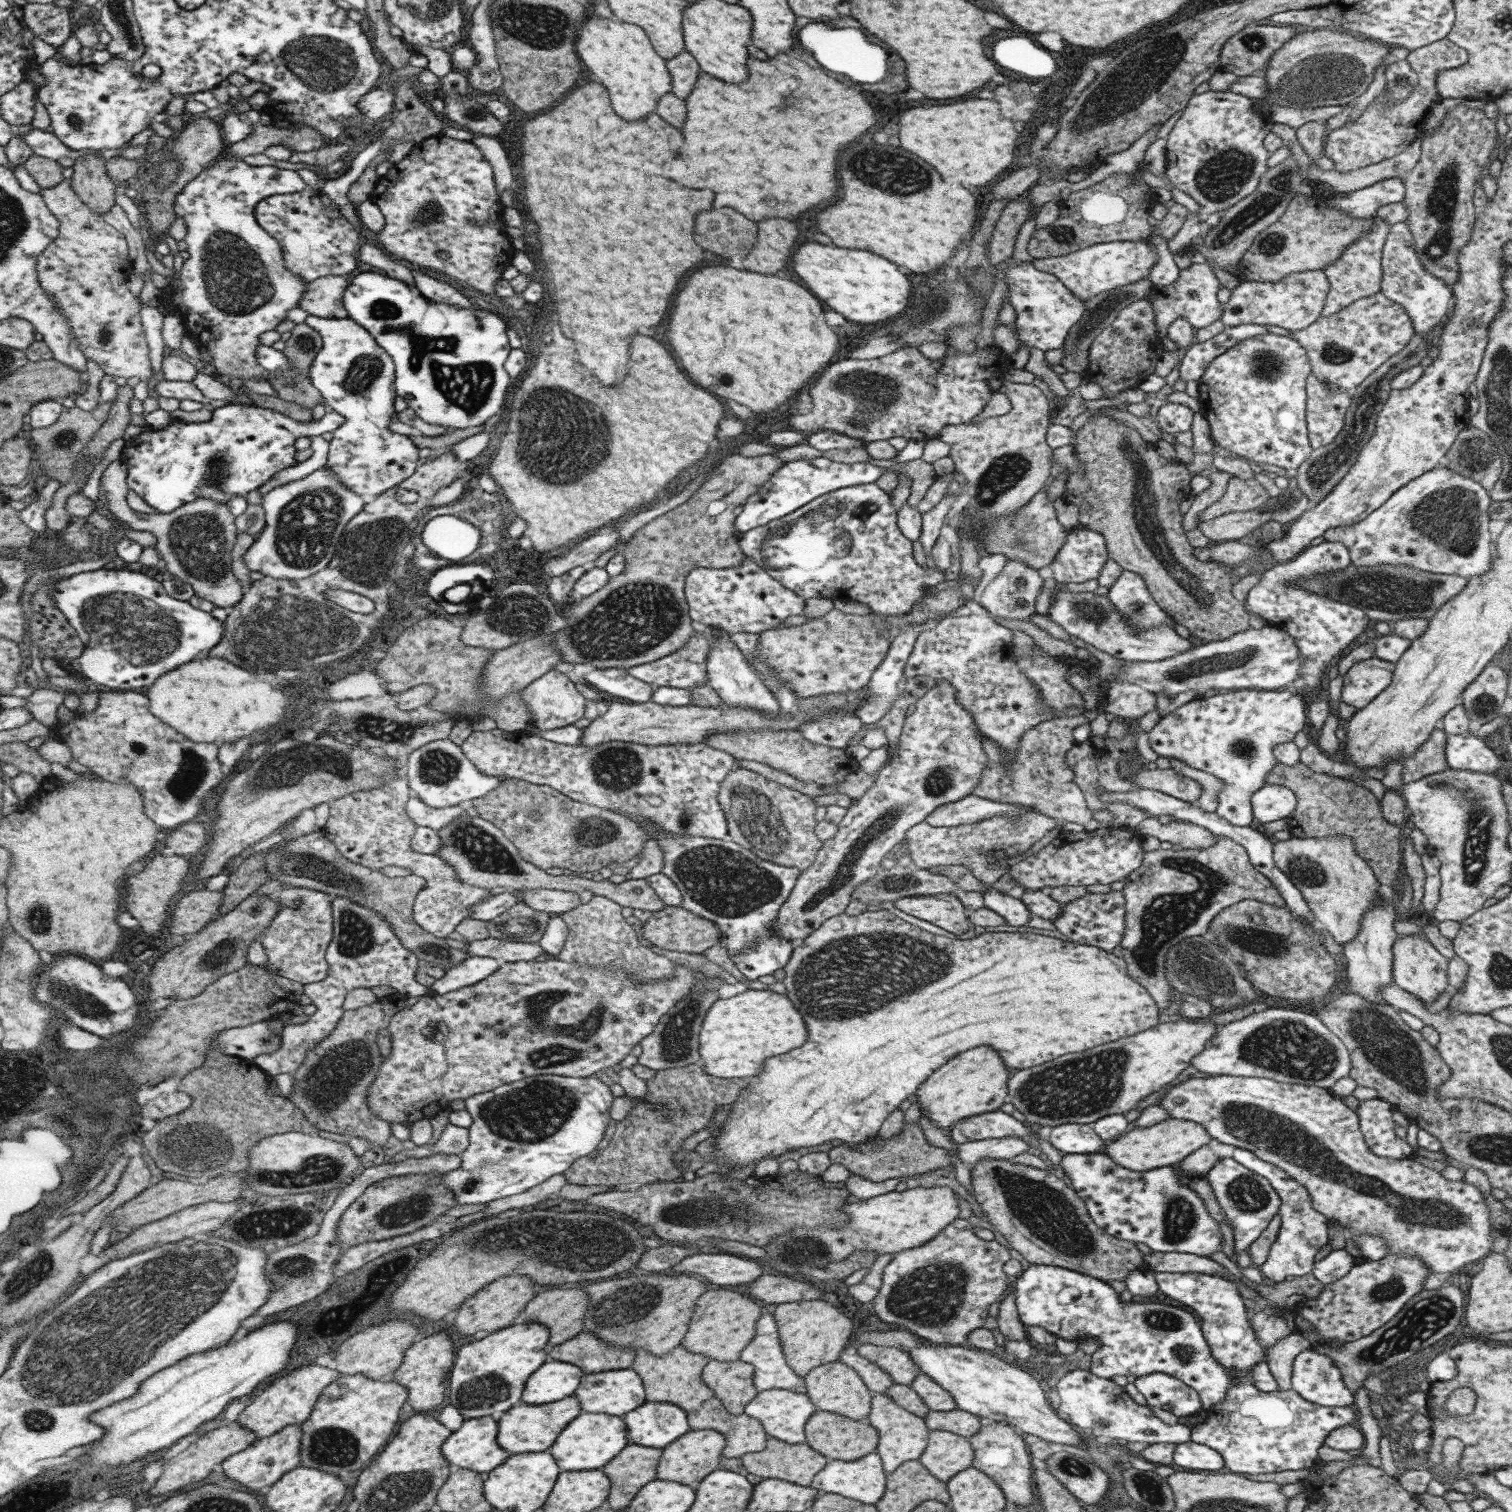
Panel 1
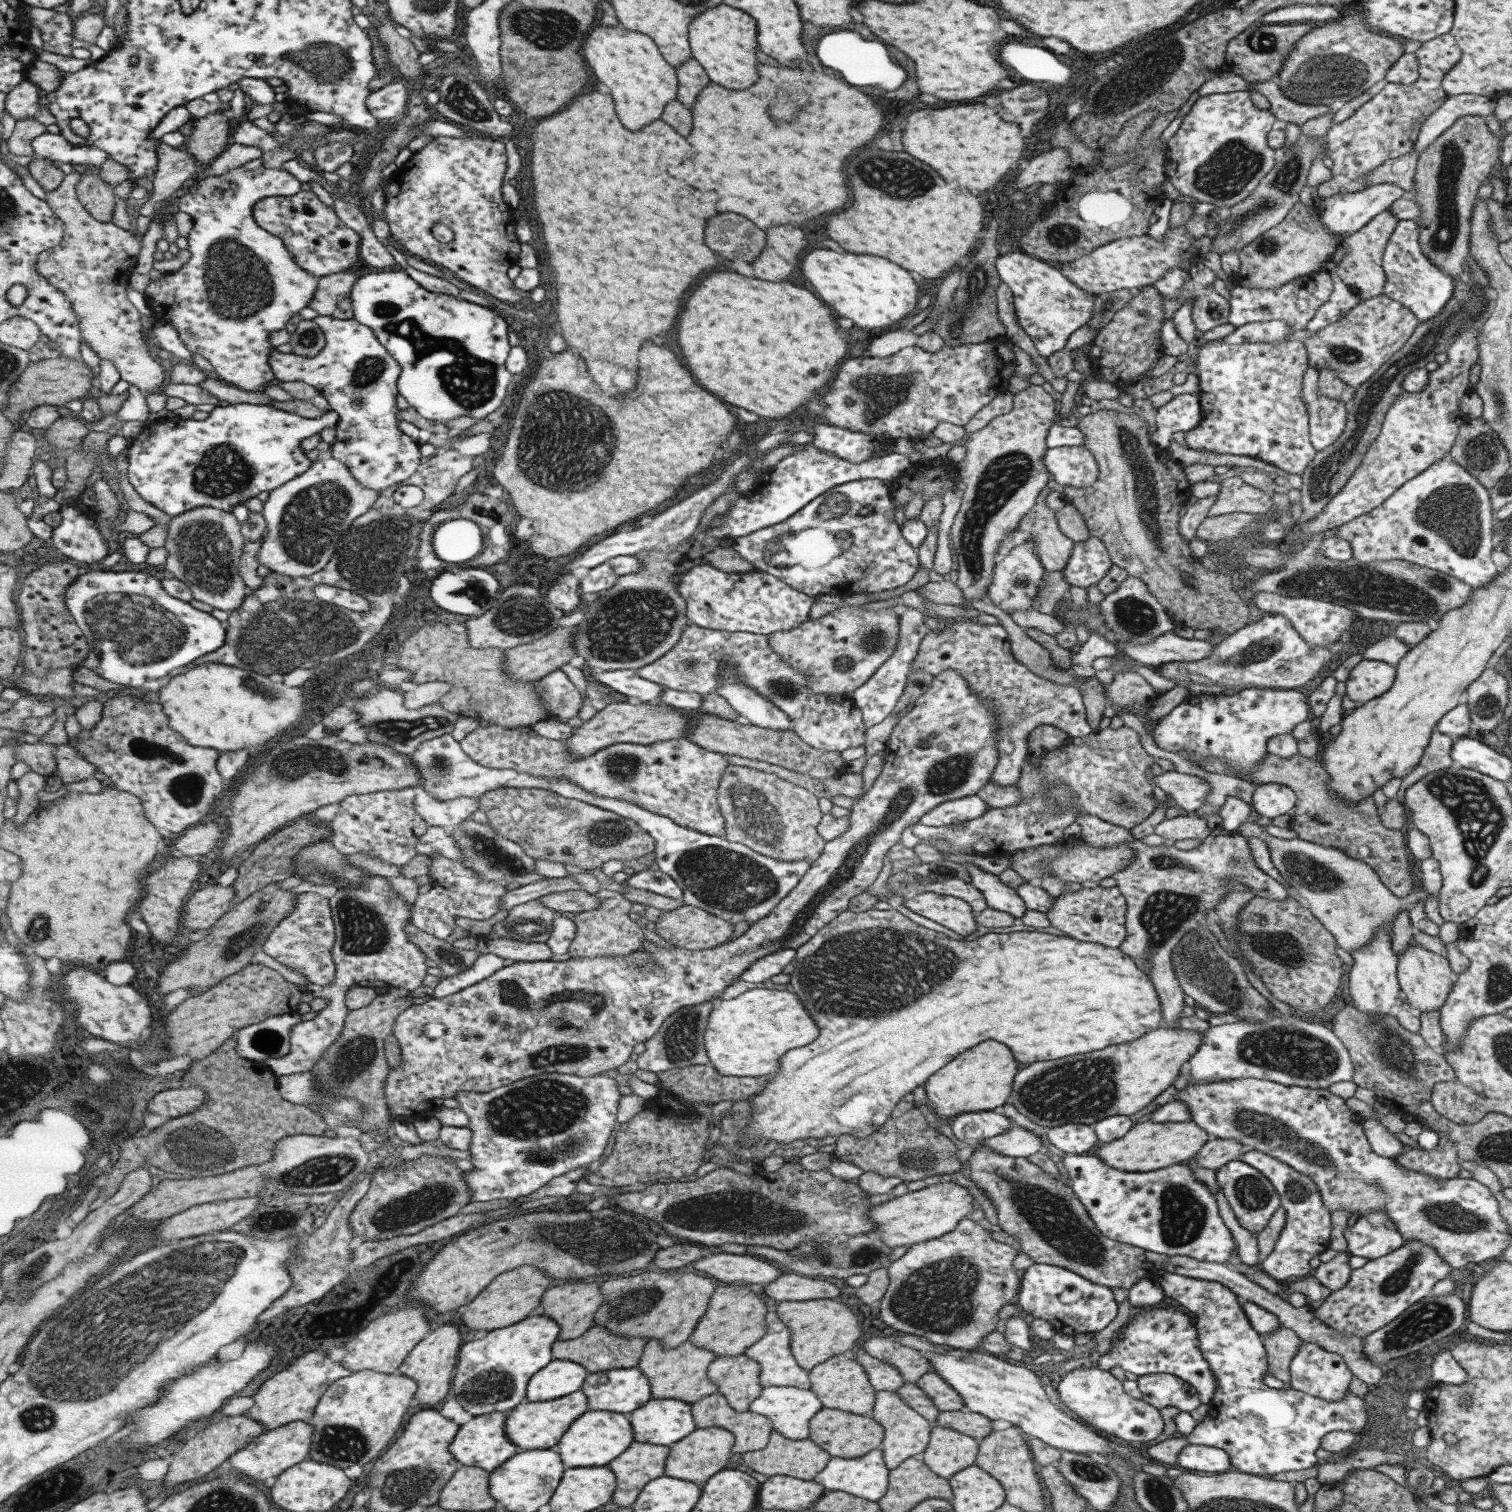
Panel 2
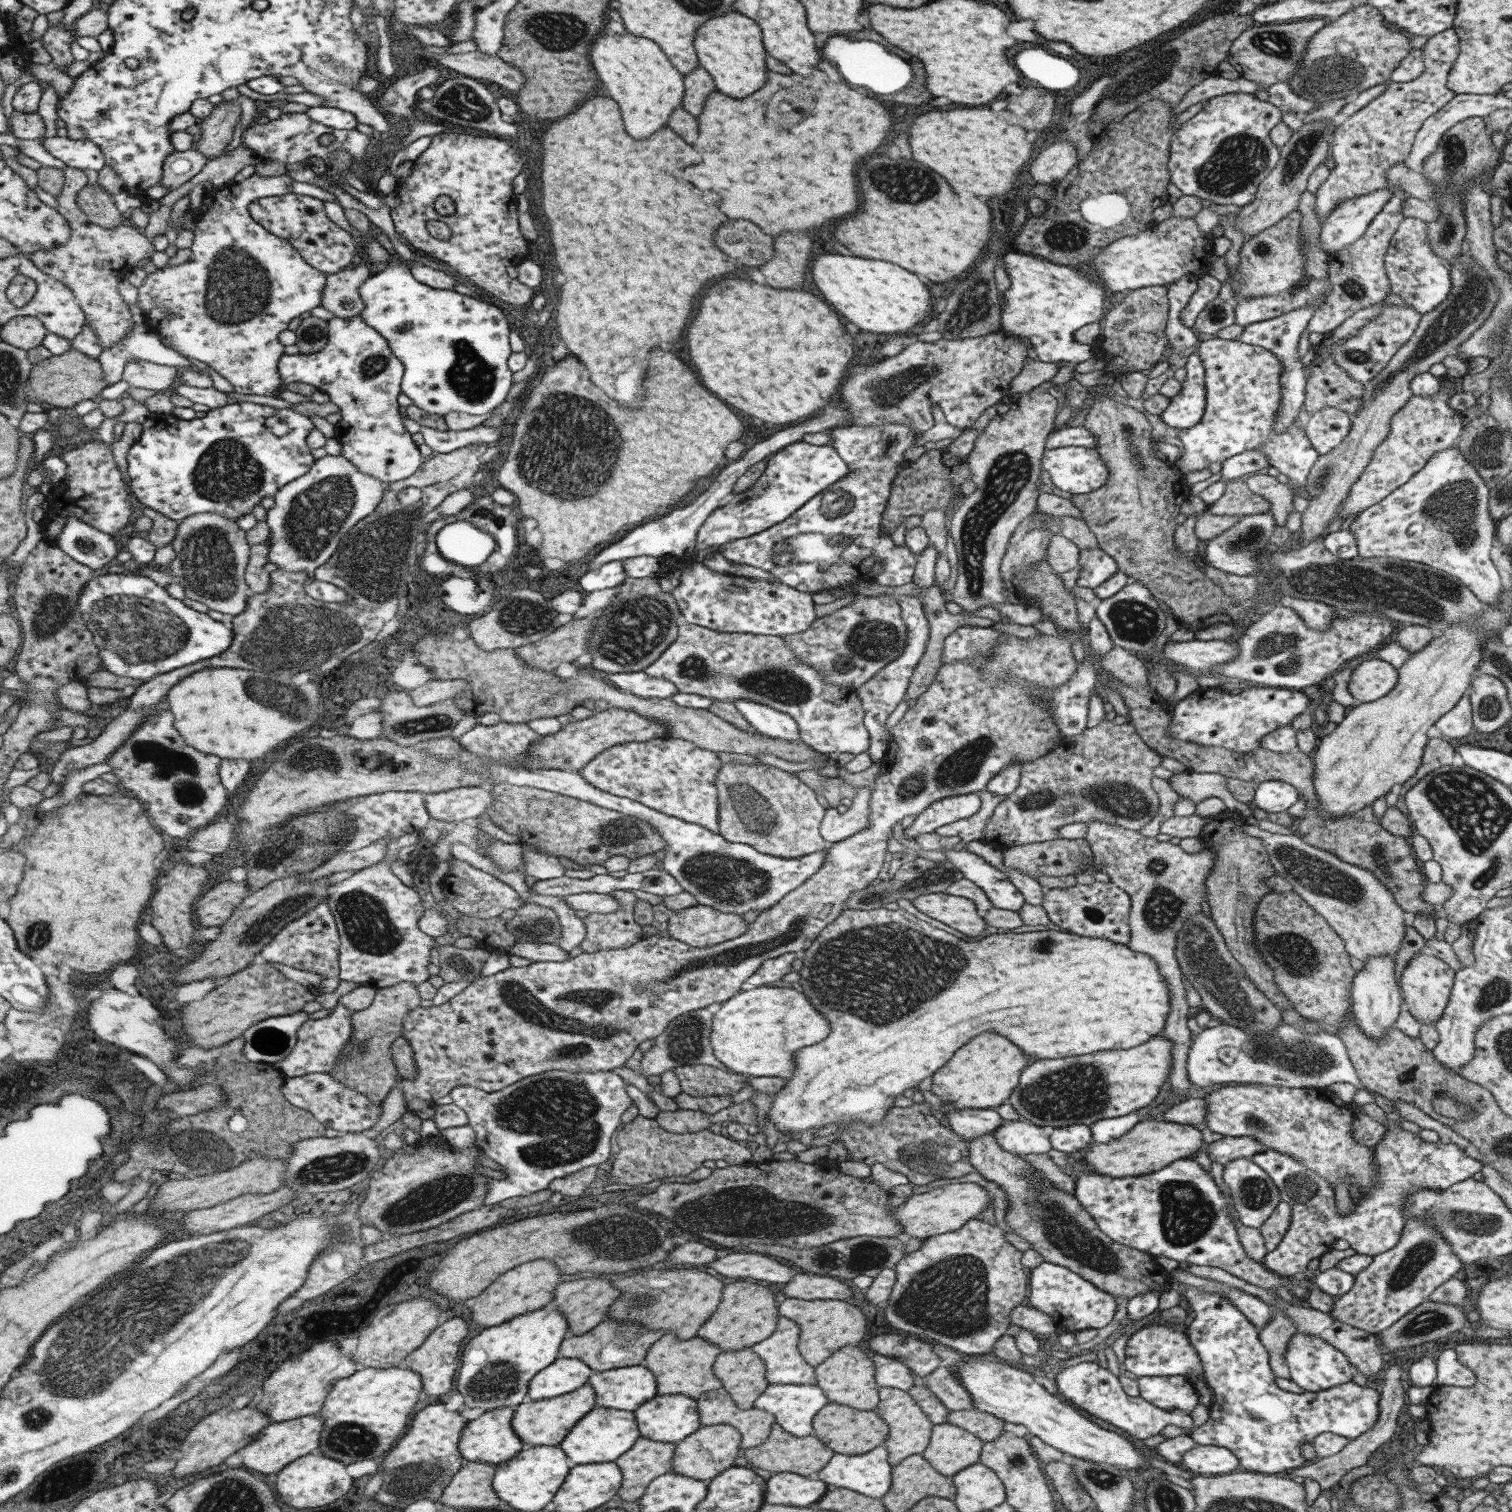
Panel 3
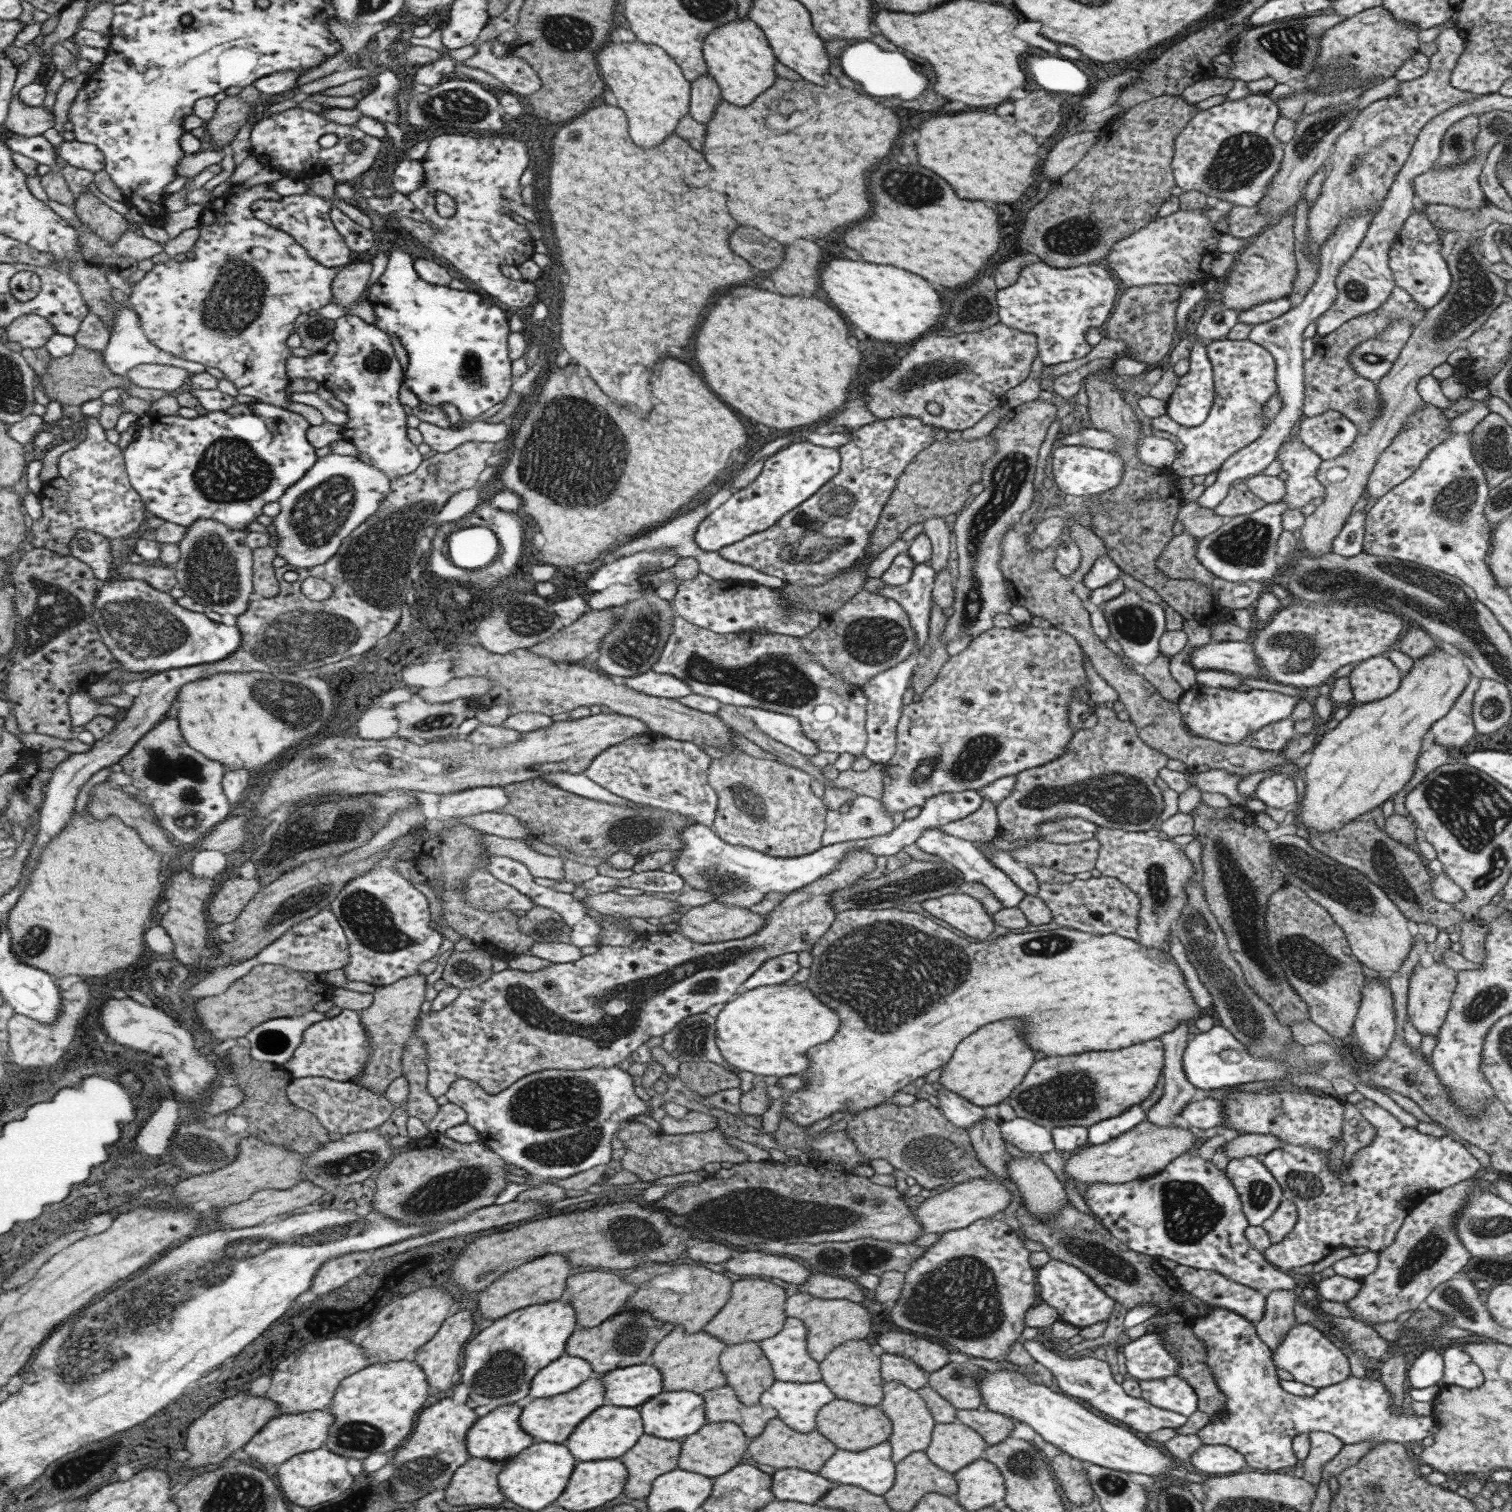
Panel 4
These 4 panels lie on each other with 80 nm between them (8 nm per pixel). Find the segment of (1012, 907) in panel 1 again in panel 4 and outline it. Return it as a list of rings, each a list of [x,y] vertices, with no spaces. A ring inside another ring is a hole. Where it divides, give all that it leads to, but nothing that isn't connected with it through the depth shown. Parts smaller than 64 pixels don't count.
[[[926,828],[914,842],[917,848],[938,856],[940,860],[949,863],[953,869],[957,869],[962,874],[962,878],[967,882],[980,882],[1005,908],[1017,907],[1021,899],[1025,896],[1024,892],[1006,875],[1002,870],[993,866],[984,854],[973,847],[972,842],[963,838],[957,838],[952,834],[945,834],[935,828]]]

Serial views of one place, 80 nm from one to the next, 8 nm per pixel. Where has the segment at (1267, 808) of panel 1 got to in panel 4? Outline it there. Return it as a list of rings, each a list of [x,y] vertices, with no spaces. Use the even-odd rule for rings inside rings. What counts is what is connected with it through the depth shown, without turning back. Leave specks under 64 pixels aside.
[[[1281,773],[1263,778],[1255,787],[1253,795],[1269,808],[1289,808],[1297,800],[1293,780]]]

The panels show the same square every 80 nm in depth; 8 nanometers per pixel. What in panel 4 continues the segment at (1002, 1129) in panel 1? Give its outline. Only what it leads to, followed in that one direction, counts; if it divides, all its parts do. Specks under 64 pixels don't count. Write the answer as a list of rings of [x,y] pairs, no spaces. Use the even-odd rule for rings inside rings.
[[[942,1086],[939,1087],[936,1097],[941,1108],[941,1115],[953,1127],[963,1128],[967,1131],[971,1125],[975,1125],[975,1123],[979,1123],[979,1121],[985,1119],[985,1110],[983,1108],[971,1104],[962,1098],[962,1096]]]

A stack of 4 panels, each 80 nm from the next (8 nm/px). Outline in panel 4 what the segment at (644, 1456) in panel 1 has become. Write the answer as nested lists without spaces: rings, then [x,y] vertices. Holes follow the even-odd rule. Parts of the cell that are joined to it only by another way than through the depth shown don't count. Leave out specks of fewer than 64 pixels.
[[[644,1432],[638,1438],[635,1450],[621,1460],[629,1472],[625,1490],[627,1498],[644,1499],[655,1478],[677,1469],[679,1451],[680,1441],[665,1440]]]

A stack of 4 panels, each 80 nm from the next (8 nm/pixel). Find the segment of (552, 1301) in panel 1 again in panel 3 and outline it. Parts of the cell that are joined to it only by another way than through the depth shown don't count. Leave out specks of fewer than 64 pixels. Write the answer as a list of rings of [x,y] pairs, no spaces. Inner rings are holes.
[[[598,1274],[598,1277],[563,1281],[553,1303],[566,1316],[571,1336],[581,1336],[606,1319],[610,1304],[619,1295],[620,1290]]]

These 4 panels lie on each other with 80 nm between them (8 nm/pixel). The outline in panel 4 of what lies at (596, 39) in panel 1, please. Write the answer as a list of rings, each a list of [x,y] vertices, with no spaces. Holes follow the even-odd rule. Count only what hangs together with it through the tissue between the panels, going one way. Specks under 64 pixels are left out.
[[[607,42],[598,55],[598,65],[602,77],[606,80],[610,101],[621,110],[625,110],[627,118],[631,118],[631,138],[635,138],[637,146],[651,148],[657,146],[667,134],[673,134],[677,120],[688,114],[690,82],[681,74],[679,66],[671,57],[657,46],[643,42]]]

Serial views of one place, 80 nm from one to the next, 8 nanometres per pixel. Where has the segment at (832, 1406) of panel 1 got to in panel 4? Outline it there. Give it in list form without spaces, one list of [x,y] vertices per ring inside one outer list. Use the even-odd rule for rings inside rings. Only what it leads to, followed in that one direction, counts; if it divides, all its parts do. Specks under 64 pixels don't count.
[[[847,1340],[826,1354],[818,1364],[821,1373],[820,1380],[828,1386],[834,1398],[856,1402],[865,1406],[876,1406],[882,1399],[884,1382],[880,1377],[880,1362],[878,1356],[871,1351],[867,1340]]]

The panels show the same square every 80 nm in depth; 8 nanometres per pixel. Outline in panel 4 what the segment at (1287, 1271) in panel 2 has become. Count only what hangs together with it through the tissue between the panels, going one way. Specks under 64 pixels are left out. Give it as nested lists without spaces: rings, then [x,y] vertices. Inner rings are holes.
[[[1364,1098],[1353,1106],[1357,1108],[1357,1112],[1363,1116],[1365,1122],[1369,1122],[1375,1128],[1376,1135],[1371,1144],[1357,1150],[1353,1157],[1344,1159],[1339,1175],[1333,1175],[1327,1168],[1329,1152],[1310,1148],[1310,1146],[1287,1143],[1258,1156],[1281,1188],[1282,1198],[1291,1201],[1297,1211],[1293,1228],[1279,1242],[1271,1244],[1262,1254],[1263,1259],[1279,1271],[1285,1273],[1290,1268],[1315,1264],[1335,1249],[1342,1248],[1341,1246],[1349,1248],[1363,1246],[1369,1250],[1368,1252],[1378,1254],[1393,1242],[1395,1233],[1399,1230],[1407,1213],[1423,1198],[1466,1178],[1471,1178],[1479,1170],[1479,1161],[1461,1143],[1453,1141],[1445,1134],[1441,1137],[1433,1137],[1421,1134],[1417,1132],[1417,1129],[1405,1127],[1389,1112],[1369,1099]]]

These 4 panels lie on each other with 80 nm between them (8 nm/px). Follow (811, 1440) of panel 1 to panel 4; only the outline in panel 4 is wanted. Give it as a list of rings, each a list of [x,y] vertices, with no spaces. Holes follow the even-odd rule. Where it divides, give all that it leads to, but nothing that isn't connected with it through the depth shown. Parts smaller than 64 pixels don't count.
[[[834,1398],[823,1405],[816,1414],[815,1424],[814,1430],[834,1444],[836,1449],[851,1451],[865,1450],[887,1441],[892,1429],[890,1420],[878,1405],[865,1406],[841,1398]]]

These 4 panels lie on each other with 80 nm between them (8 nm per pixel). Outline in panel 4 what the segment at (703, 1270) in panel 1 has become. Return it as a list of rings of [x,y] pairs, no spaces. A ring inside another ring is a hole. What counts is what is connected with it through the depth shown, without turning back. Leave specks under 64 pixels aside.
[[[764,1251],[737,1252],[729,1260],[719,1264],[723,1270],[731,1274],[753,1278],[779,1278],[783,1282],[801,1284],[810,1274],[805,1267],[790,1258],[773,1256]]]

